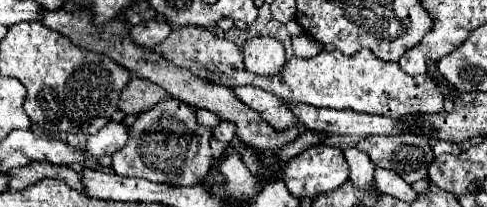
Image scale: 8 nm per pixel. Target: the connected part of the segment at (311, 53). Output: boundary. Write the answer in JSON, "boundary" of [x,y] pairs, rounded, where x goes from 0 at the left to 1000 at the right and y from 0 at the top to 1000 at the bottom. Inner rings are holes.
{"boundary":[[[618,169],[618,179],[602,179],[602,256],[606,256],[606,275],[634,285],[634,275],[647,275],[651,256],[659,256],[659,237],[655,237],[655,217],[639,208],[630,169]]]}

